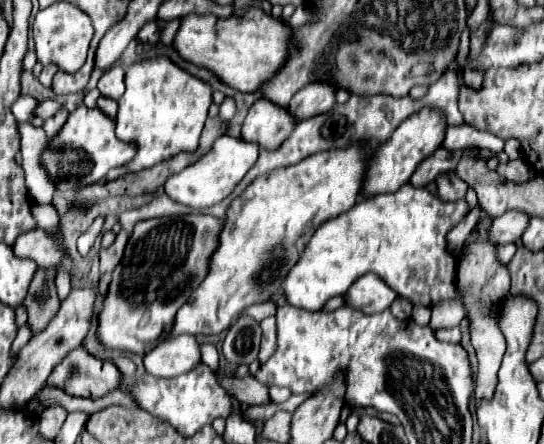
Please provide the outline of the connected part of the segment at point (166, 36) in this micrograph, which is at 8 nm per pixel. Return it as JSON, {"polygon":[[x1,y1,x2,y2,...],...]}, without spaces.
{"polygon":[[181,18,171,20,171,22,163,22,163,20,157,20,157,22,159,22,159,26,161,26,161,42,163,42,163,44,173,42,173,38,175,38,179,26,181,26]]}

